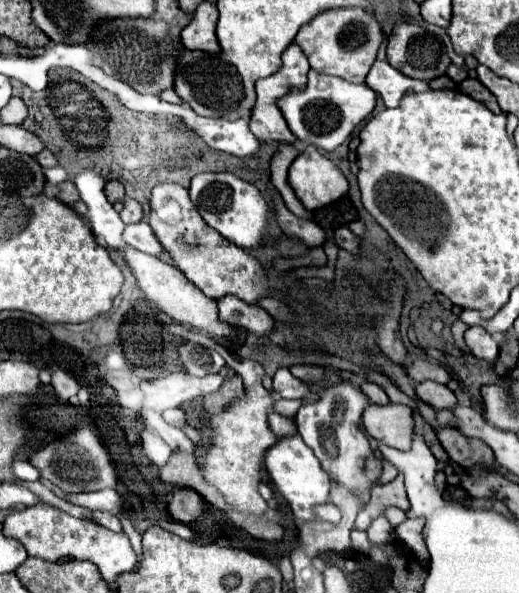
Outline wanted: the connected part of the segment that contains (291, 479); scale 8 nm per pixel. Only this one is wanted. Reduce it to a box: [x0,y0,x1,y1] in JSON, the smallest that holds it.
[264,434,330,520]

